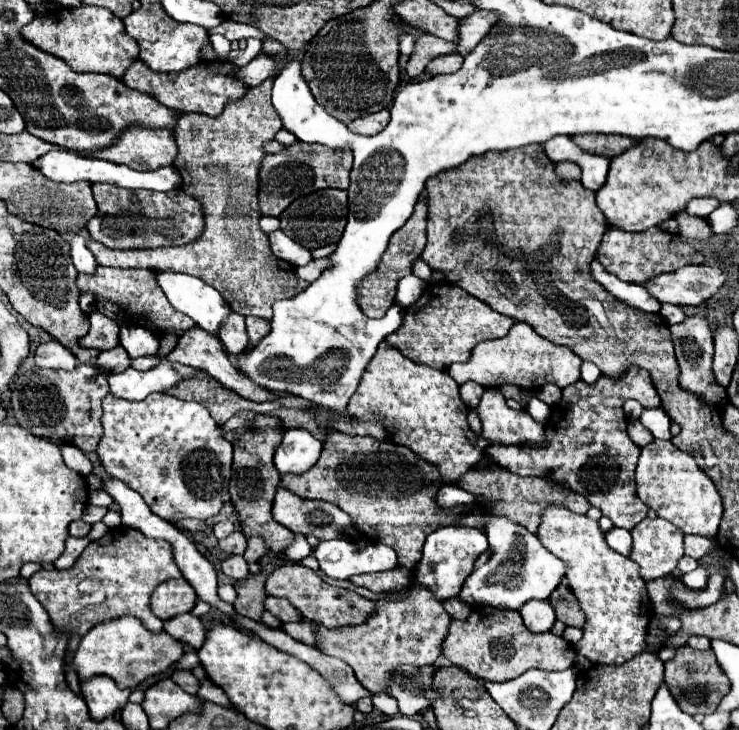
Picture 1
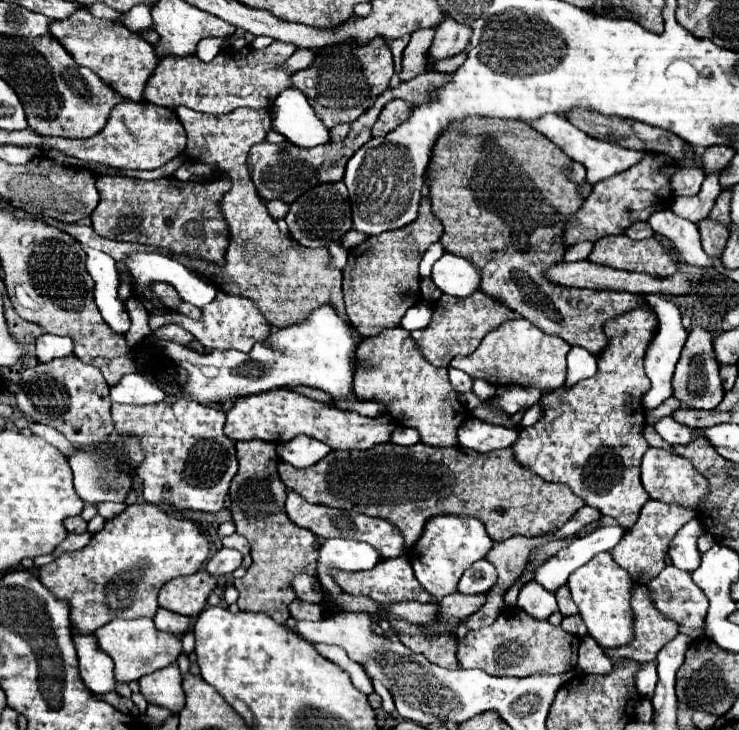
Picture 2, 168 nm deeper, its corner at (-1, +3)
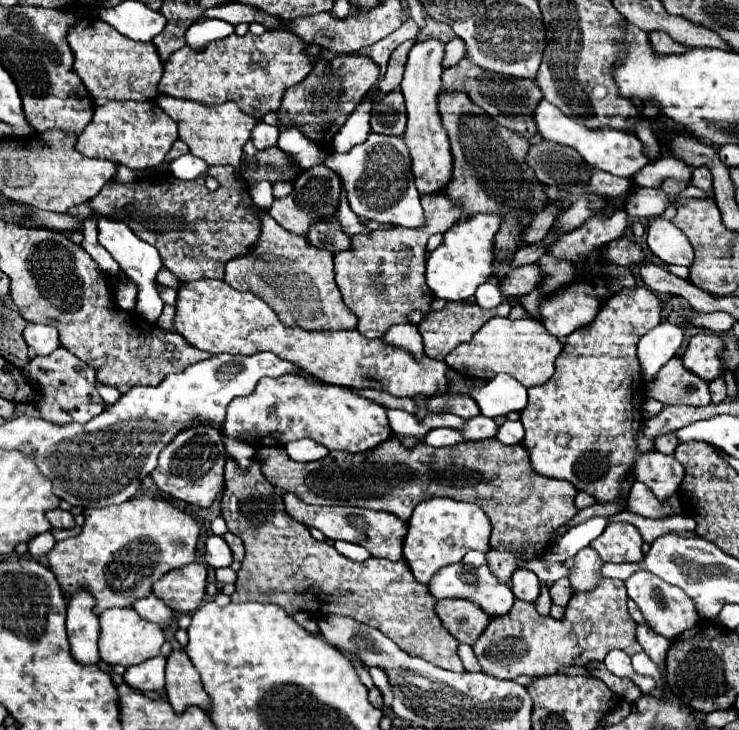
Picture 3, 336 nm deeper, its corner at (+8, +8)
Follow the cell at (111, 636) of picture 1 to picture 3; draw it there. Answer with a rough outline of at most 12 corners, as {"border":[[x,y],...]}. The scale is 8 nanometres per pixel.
{"border":[[134,609],[100,617],[100,659],[124,669],[160,655],[156,623]]}

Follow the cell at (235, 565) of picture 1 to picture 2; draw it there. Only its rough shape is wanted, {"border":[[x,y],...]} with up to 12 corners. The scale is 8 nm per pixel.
{"border":[[221,548],[209,562],[213,576],[241,566],[241,552]]}

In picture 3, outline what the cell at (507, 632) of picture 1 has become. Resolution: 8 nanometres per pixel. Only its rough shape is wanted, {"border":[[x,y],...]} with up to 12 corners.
{"border":[[624,581],[572,595],[566,617],[516,599],[472,645],[498,679],[642,651]]}

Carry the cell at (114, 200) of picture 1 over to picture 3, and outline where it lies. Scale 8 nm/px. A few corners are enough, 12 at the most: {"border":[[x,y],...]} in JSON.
{"border":[[232,167],[118,183],[88,205],[180,281],[222,279],[260,223]]}

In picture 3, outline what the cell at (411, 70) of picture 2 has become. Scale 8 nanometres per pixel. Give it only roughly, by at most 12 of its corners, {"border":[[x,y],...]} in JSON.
{"border":[[416,41],[394,49],[378,89],[390,93],[400,85],[408,51]]}

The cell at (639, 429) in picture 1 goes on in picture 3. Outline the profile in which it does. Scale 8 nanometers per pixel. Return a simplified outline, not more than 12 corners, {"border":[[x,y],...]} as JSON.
{"border":[[670,435],[654,437],[654,449],[672,455],[678,441]]}

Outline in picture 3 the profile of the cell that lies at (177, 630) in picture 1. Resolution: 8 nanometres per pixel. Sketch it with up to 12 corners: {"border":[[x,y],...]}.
{"border":[[154,595],[136,601],[138,615],[152,623],[172,619],[172,609]]}

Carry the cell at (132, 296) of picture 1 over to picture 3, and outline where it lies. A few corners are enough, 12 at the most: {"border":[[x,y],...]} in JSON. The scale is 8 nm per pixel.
{"border":[[158,273],[156,283],[178,289],[182,285],[174,273]]}

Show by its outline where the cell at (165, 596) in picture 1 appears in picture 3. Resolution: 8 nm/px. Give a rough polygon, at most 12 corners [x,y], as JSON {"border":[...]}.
{"border":[[206,565],[172,569],[152,585],[170,609],[192,613],[206,593]]}

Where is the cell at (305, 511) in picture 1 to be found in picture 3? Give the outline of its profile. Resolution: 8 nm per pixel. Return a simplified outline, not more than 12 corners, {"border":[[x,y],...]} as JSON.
{"border":[[292,493],[286,513],[330,541],[402,559],[408,529],[396,515],[360,507],[314,507]]}

